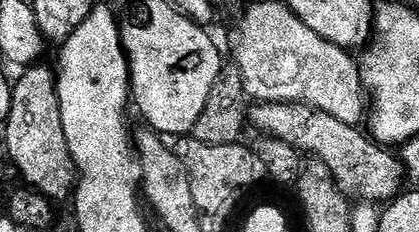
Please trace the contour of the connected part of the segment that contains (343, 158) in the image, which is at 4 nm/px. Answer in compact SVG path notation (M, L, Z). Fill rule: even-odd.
M259 103L251 113L254 125L270 138L287 141L302 153L317 155L329 177L349 199L385 205L403 191L401 160L358 126L300 104Z

